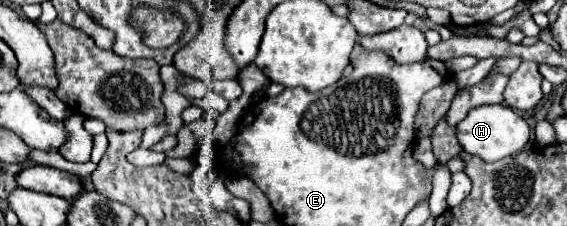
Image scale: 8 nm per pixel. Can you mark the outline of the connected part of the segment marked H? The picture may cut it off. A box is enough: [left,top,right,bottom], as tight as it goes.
[456,105,530,161]

